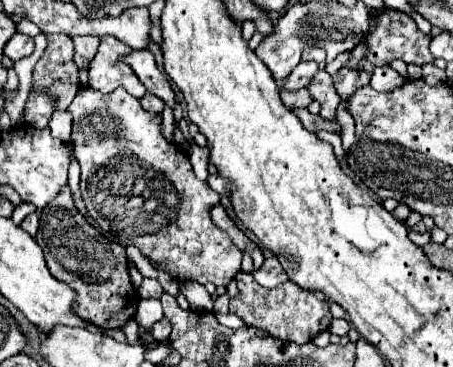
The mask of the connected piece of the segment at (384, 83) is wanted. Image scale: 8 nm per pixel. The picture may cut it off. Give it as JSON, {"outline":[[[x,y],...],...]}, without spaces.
{"outline":[[[375,67],[371,75],[371,87],[377,91],[393,91],[399,87],[399,83],[405,83],[405,77],[401,77],[391,67]]]}

